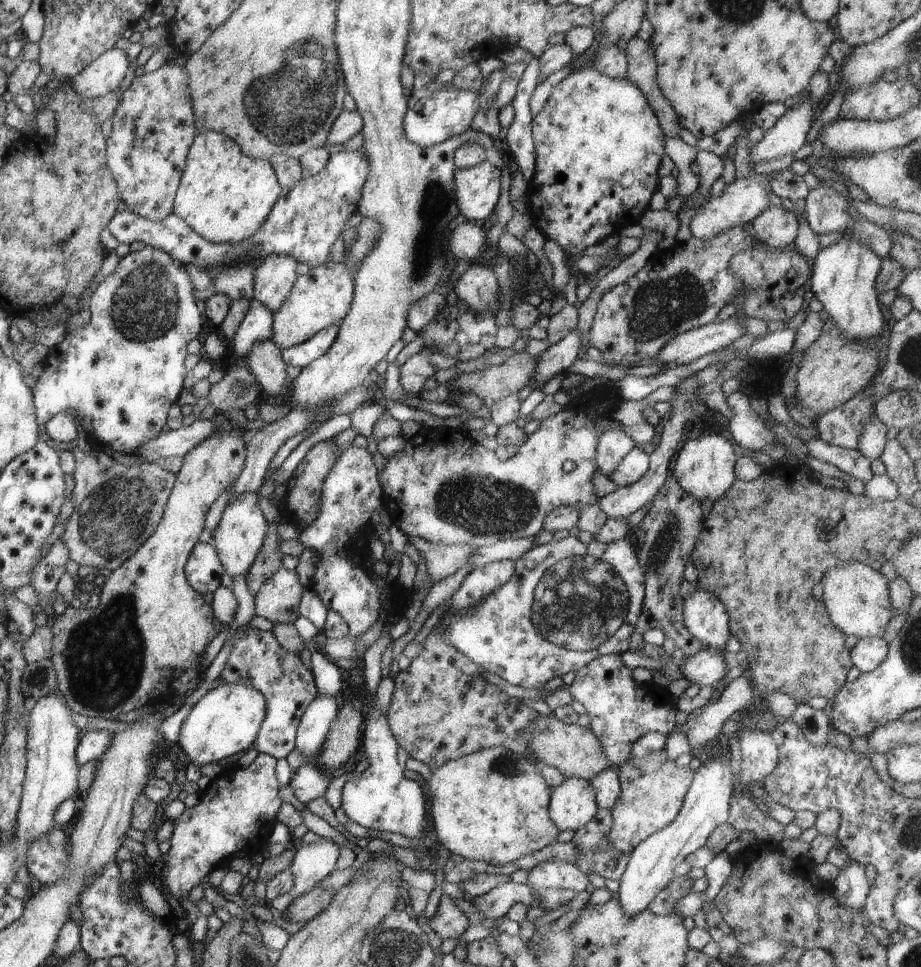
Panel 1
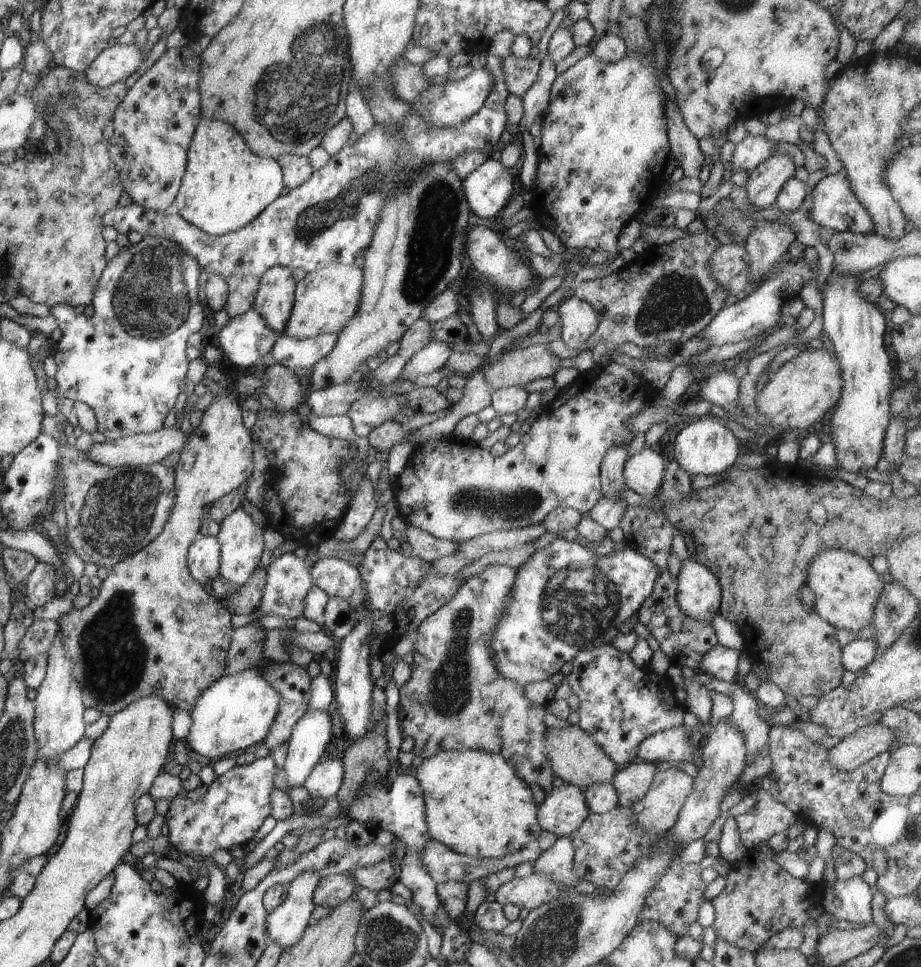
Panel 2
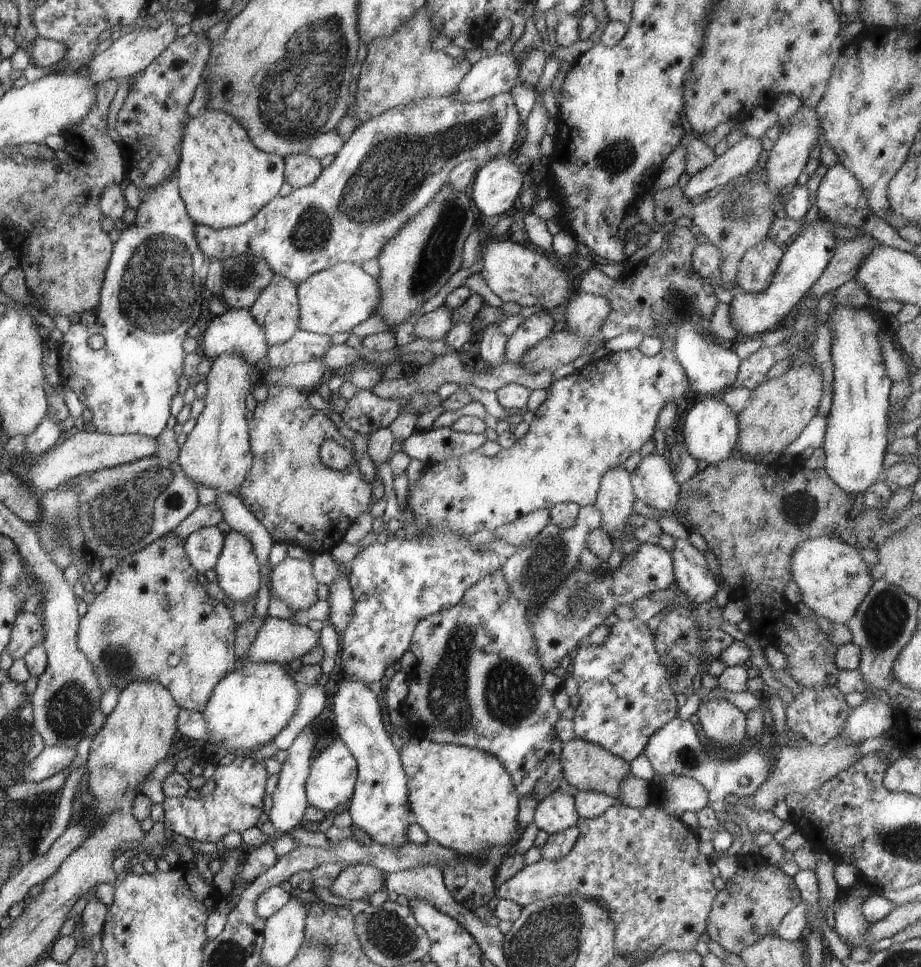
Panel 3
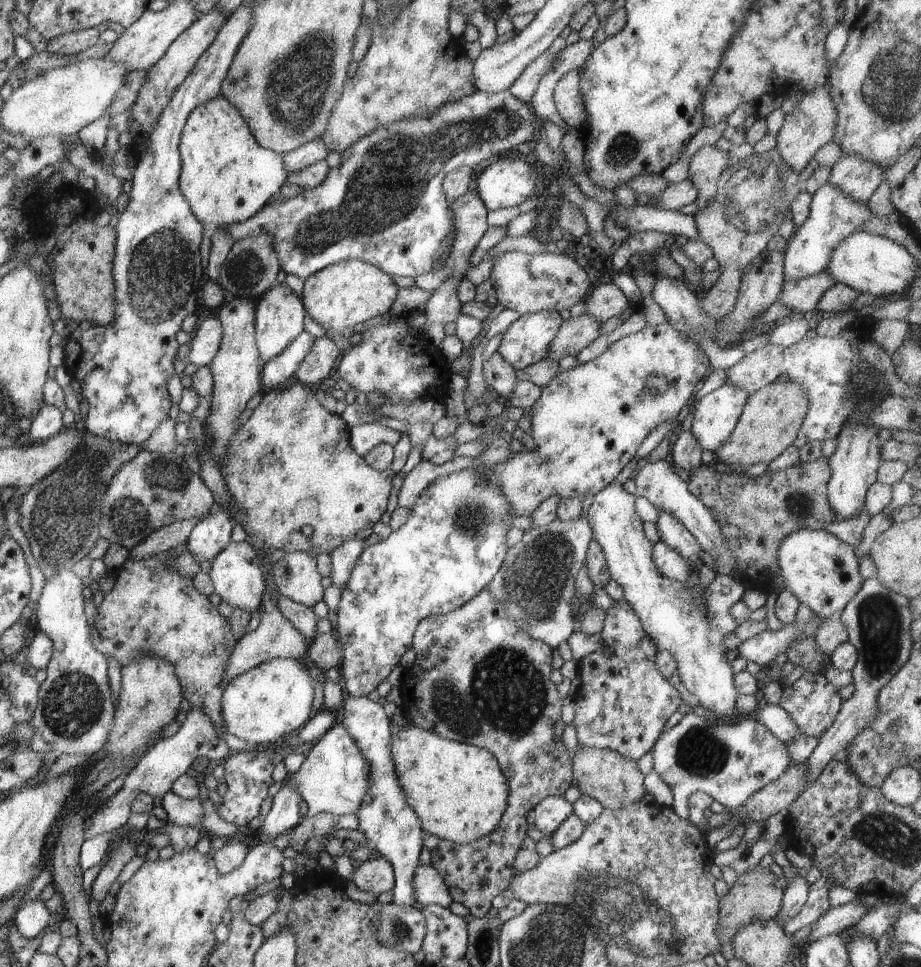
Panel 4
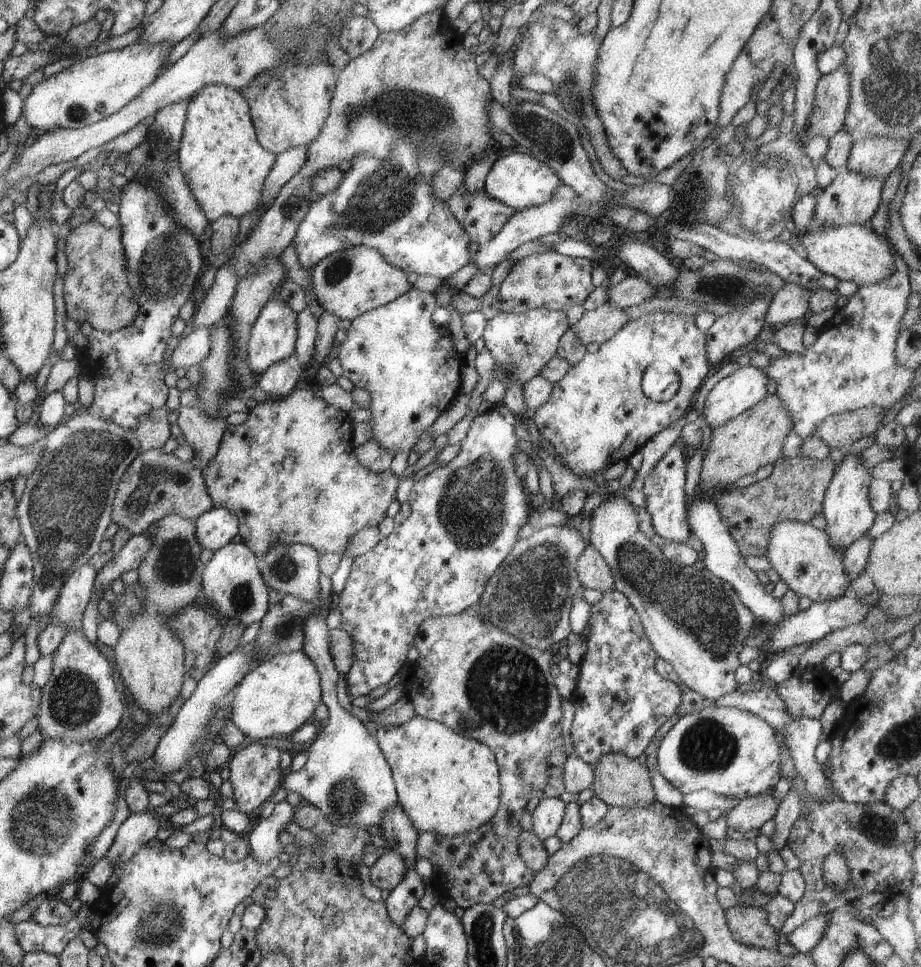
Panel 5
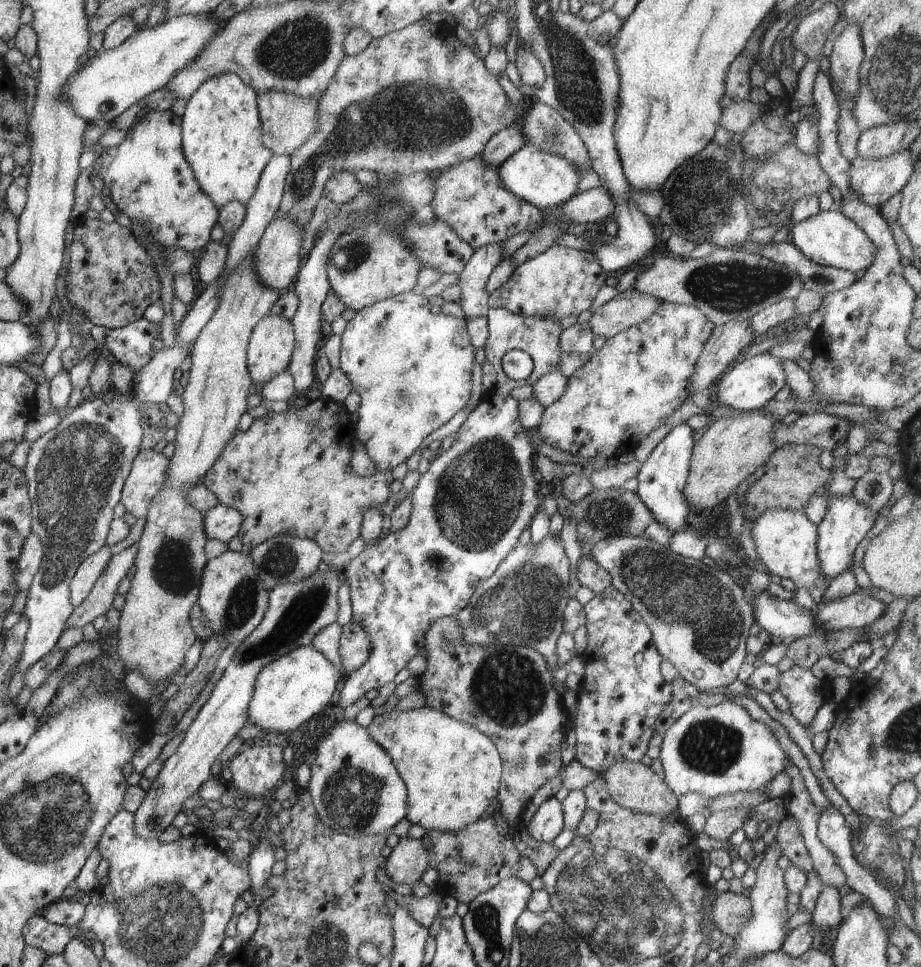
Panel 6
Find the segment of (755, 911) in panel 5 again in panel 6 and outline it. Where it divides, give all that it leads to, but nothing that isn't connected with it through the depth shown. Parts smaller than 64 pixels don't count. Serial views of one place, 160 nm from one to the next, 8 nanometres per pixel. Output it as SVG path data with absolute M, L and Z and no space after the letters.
M730 890L716 892L716 898L710 906L713 925L732 939L740 934L744 922L750 920L752 914L749 898L734 894Z

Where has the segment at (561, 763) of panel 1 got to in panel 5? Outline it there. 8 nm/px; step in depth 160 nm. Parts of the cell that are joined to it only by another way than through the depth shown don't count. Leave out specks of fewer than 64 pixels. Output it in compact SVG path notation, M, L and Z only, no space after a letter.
M614 753L606 754L600 758L600 762L592 767L594 780L592 791L608 807L617 808L648 808L656 802L656 795L651 782L651 772L648 766L640 764L637 759L630 759L626 756Z

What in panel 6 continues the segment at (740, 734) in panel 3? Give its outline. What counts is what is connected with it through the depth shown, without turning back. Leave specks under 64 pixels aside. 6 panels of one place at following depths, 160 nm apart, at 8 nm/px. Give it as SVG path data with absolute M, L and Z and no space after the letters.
M618 535L610 536L596 542L592 547L591 558L606 572L608 572L611 578L611 585L615 590L618 590L621 594L625 594L626 599L631 603L632 609L643 619L645 624L648 624L648 628L652 632L652 641L654 646L660 655L669 662L674 664L676 671L681 678L684 678L686 682L696 686L701 690L714 690L714 688L727 688L730 687L738 678L739 671L742 669L745 663L747 639L749 638L750 628L755 621L753 608L751 604L748 604L746 596L744 596L743 587L739 586L732 576L724 570L719 570L713 563L706 561L693 560L687 557L679 556L670 550L669 547L659 546L656 542L642 538L640 536L632 535Z

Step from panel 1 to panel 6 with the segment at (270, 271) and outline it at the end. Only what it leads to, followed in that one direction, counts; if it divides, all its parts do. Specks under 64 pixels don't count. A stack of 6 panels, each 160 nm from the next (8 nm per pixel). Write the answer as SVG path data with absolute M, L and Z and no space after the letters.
M269 313L258 322L247 348L247 368L255 388L287 371L295 343L290 319Z

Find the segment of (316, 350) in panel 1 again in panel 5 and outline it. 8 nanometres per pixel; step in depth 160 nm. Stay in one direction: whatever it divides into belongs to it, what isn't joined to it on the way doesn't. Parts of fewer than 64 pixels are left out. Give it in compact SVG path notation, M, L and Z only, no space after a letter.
M294 353L290 358L264 370L262 378L258 380L256 386L259 386L269 398L286 397L296 390L300 376L304 371L298 356Z

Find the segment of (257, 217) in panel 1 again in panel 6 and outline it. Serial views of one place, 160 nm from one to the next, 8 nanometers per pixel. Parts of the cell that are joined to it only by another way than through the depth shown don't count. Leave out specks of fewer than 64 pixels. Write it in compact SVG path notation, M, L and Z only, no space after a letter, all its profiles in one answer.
M226 72L220 76L212 76L206 82L202 82L202 85L190 96L181 118L182 151L203 192L210 196L219 208L231 203L232 200L247 204L256 191L266 164L273 156L273 153L263 146L256 90L244 84L244 80L235 73Z

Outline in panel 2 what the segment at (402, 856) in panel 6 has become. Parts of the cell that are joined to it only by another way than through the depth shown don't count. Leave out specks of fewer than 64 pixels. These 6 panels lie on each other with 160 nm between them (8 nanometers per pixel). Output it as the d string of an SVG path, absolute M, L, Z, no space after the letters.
M350 874L328 875L320 879L313 892L313 903L324 908L336 908L350 897L358 896L359 888Z

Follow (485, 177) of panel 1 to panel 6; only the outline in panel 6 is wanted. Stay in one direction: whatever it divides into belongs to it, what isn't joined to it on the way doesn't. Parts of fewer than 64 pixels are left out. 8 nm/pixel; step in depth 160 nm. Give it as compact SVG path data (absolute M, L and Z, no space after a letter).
M526 143L523 148L513 153L498 168L498 172L500 172L500 183L508 192L544 211L558 208L576 196L582 178L582 174L566 158L540 150L531 143Z

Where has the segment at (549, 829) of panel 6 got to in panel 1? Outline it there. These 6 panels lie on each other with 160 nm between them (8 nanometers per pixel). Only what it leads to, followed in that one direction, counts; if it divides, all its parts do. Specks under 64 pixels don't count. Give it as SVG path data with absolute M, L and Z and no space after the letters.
M572 777L557 788L551 788L548 816L560 831L583 828L598 810L590 781Z

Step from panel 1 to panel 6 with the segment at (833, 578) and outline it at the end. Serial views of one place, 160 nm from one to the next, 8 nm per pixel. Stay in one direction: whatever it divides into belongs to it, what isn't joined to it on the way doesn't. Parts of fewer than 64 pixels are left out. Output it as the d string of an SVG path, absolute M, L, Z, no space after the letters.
M768 508L756 520L751 521L750 529L759 562L764 565L767 573L792 580L797 588L806 588L814 602L821 603L830 581L824 580L820 572L817 525L808 519L804 510Z

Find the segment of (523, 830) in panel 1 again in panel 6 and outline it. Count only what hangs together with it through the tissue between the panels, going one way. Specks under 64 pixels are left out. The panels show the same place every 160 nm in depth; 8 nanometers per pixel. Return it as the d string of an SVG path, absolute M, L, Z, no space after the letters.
M422 706L375 716L366 728L388 754L408 792L406 820L427 830L458 832L484 815L502 780L502 760L496 744L465 721Z

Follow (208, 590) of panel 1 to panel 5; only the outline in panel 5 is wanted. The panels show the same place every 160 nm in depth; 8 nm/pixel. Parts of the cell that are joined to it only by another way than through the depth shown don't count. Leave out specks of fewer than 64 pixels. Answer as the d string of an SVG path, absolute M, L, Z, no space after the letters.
M214 507L196 519L196 533L202 548L217 552L239 534L239 517L230 509Z

